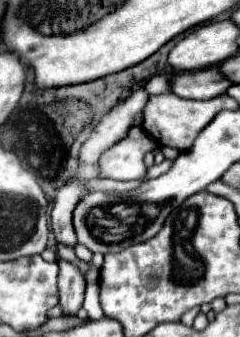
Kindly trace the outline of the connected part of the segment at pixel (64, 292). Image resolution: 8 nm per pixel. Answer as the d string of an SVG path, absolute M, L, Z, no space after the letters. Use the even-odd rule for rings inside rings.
M60 260L58 264L60 264L60 276L58 276L60 308L64 310L64 316L76 316L76 312L82 308L86 280L78 272L78 268L72 266L70 262Z

